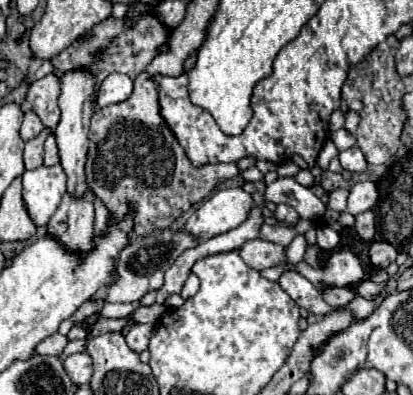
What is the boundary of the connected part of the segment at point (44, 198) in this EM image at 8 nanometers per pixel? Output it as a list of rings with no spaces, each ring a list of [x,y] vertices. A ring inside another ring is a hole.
[[[61,164],[39,166],[23,174],[23,200],[31,220],[45,226],[57,210],[61,196],[67,190],[67,174]]]

